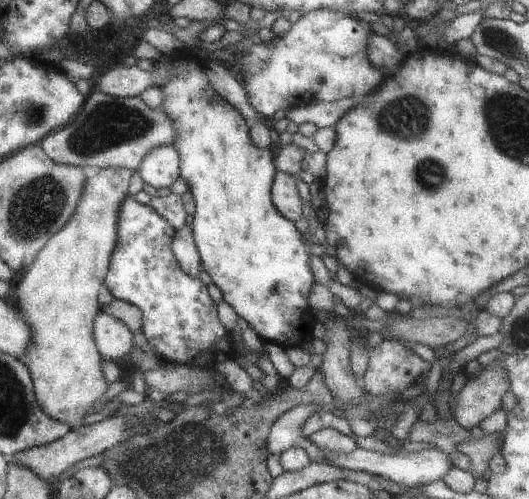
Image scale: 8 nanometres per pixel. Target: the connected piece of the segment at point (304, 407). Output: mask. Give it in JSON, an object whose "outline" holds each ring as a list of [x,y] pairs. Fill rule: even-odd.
{"outline":[[[305,403],[298,404],[289,410],[286,410],[283,414],[280,414],[275,422],[271,425],[271,428],[268,432],[268,437],[266,438],[266,451],[269,455],[280,454],[287,447],[298,446],[306,450],[310,461],[315,461],[318,463],[325,463],[322,457],[318,454],[319,449],[311,444],[306,438],[303,438],[300,435],[299,429],[301,425],[318,409],[318,406],[315,403]]]}

